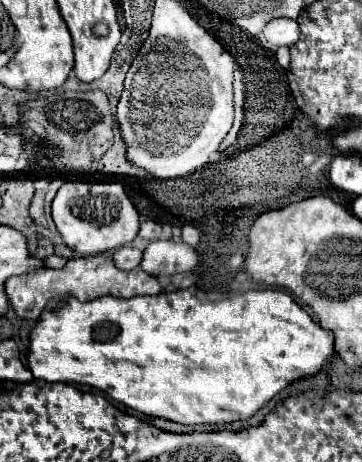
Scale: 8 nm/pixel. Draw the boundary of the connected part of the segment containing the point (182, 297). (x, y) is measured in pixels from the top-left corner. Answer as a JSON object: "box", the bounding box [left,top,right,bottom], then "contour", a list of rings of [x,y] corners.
{"box":[28,287,332,425],"contour":[[[190,287],[130,299],[102,295],[84,303],[68,295],[58,307],[44,309],[32,327],[28,367],[36,379],[92,385],[150,417],[184,425],[204,425],[250,419],[288,383],[298,377],[316,375],[332,355],[332,335],[314,323],[284,291],[220,293]]]}

